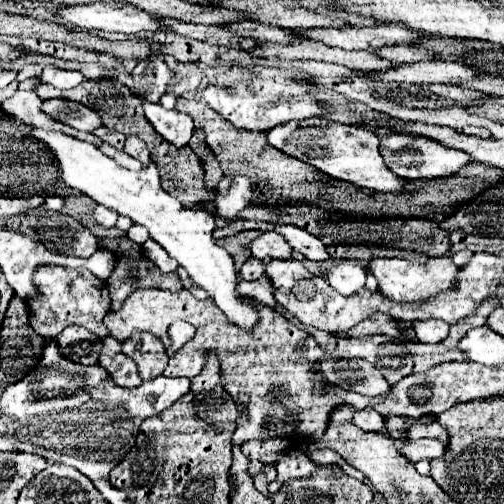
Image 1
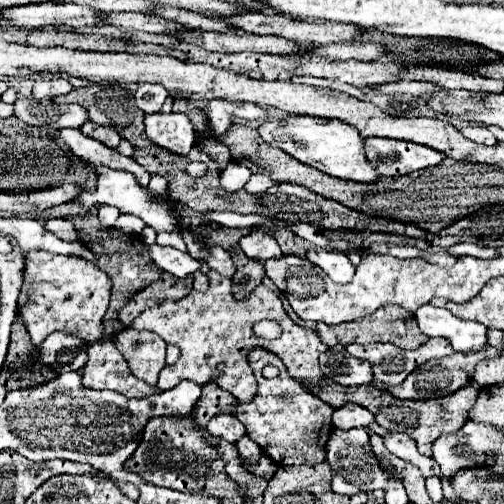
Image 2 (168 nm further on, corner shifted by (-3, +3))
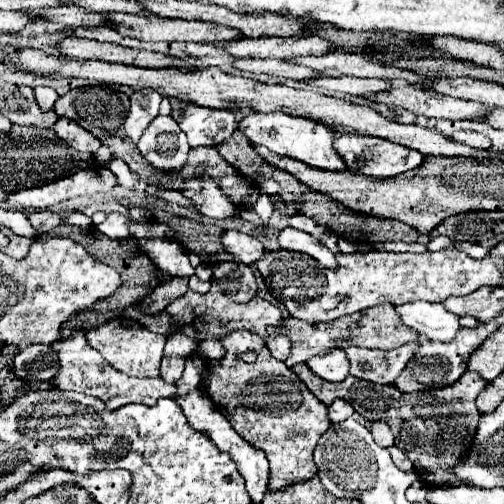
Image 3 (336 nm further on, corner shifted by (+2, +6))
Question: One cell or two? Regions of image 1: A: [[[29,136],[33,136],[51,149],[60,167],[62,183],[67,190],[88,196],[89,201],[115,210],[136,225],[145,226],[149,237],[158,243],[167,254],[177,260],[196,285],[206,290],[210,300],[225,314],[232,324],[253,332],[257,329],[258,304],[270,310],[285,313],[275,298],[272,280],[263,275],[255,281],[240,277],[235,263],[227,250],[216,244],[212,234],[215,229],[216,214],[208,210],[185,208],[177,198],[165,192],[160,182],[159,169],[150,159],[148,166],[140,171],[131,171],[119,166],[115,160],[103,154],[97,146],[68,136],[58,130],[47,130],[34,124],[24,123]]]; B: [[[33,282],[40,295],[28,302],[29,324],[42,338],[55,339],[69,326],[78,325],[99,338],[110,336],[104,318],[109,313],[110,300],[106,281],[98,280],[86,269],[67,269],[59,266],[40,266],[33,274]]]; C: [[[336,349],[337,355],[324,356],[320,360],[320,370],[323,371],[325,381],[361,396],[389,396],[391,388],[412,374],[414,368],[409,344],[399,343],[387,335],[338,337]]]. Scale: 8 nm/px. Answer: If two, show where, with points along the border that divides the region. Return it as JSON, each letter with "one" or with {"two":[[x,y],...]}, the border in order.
{"A":{"two":[[240,277],[237,290],[245,296],[252,297],[258,303]]},"B":"one","C":{"two":[[336,355],[366,359],[378,369],[391,387]]}}

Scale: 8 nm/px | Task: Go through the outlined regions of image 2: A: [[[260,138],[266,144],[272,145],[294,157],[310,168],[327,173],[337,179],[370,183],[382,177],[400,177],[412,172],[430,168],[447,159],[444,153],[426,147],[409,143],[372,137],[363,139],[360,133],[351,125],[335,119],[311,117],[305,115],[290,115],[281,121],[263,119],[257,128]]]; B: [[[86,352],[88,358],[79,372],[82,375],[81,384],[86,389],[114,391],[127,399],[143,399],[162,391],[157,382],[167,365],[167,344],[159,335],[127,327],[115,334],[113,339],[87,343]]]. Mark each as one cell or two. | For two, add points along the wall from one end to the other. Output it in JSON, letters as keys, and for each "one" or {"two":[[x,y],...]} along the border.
{"A":{"two":[[364,139],[363,151],[365,158],[379,175]]},"B":{"two":[[113,339],[113,345],[123,356],[130,372],[147,384],[156,386]]}}

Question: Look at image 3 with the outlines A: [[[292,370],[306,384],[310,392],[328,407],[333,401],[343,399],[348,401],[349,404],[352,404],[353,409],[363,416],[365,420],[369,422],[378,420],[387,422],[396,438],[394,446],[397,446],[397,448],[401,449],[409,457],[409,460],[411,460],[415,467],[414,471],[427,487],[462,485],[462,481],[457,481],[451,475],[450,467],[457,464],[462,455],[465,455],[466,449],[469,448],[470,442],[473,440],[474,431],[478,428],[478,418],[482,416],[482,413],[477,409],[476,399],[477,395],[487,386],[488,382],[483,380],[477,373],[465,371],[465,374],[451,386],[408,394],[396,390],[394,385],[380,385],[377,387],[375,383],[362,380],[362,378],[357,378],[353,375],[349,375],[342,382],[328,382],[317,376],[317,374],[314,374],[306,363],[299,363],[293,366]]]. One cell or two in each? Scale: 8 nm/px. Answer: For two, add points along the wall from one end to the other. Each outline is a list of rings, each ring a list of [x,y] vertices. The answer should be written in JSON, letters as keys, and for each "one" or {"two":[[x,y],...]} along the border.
{"A":"one"}

